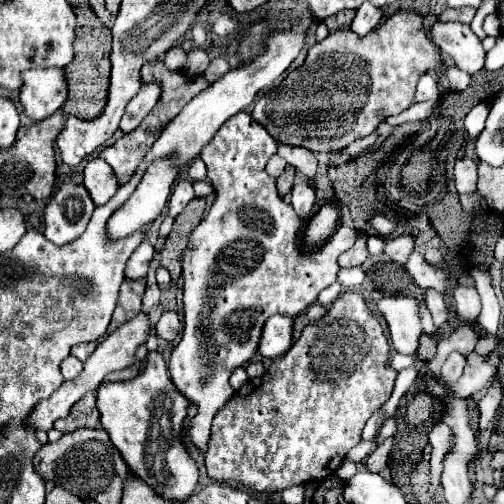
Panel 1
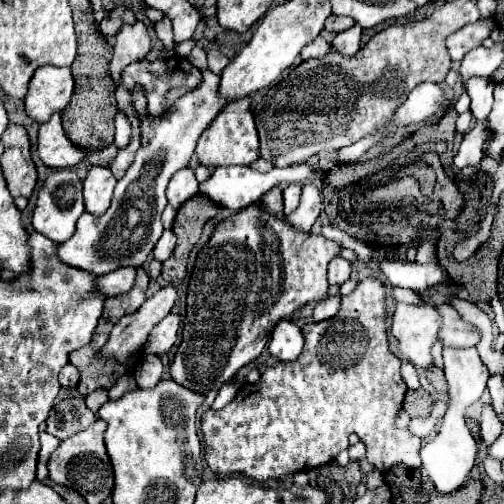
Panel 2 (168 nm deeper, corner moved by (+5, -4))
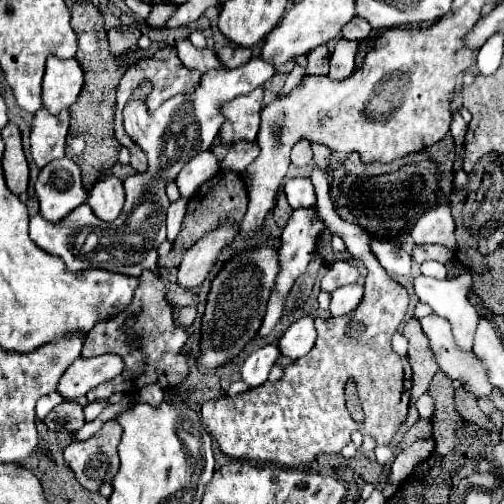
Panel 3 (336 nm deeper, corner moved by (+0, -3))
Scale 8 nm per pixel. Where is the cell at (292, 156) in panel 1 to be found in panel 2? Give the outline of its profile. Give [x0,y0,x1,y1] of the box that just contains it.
[286,184,322,232]

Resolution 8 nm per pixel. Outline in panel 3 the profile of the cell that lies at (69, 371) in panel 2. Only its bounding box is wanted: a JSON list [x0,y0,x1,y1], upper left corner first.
[57,353,123,401]

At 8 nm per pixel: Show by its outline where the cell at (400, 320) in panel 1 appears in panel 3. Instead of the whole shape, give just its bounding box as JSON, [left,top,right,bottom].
[421,313,493,397]

